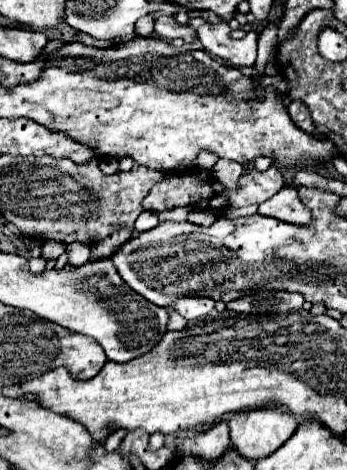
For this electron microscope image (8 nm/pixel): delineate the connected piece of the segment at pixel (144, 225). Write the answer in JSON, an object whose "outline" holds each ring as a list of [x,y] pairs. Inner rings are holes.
{"outline":[[[144,211],[144,213],[136,219],[134,229],[136,229],[138,233],[144,233],[144,231],[148,231],[148,229],[154,229],[158,223],[160,223],[160,221],[158,221],[158,215],[156,215],[154,211]]]}

